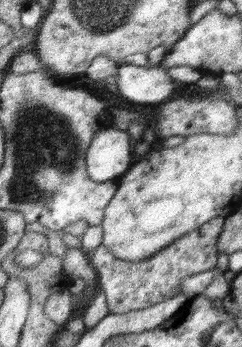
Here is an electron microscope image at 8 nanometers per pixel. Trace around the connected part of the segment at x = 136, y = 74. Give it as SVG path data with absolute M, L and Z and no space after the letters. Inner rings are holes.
M121 64L117 72L117 90L125 100L161 106L173 92L173 80L165 74L165 68Z

